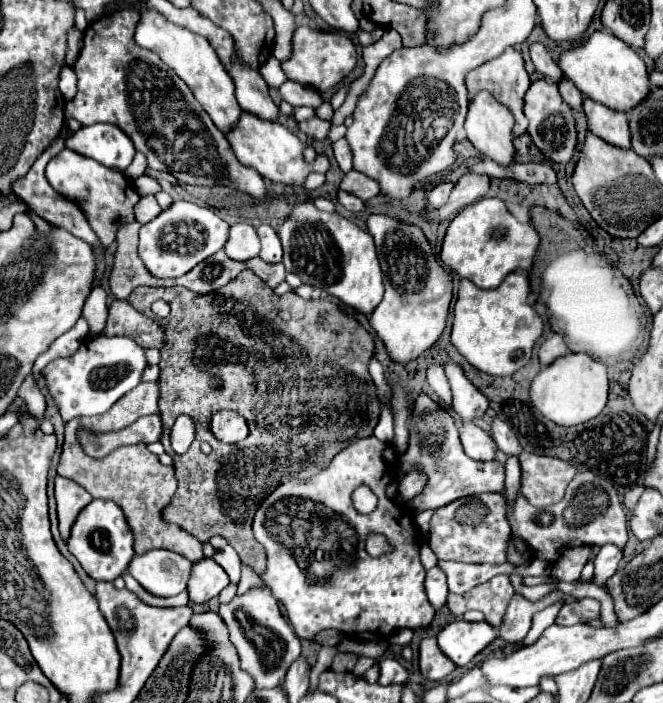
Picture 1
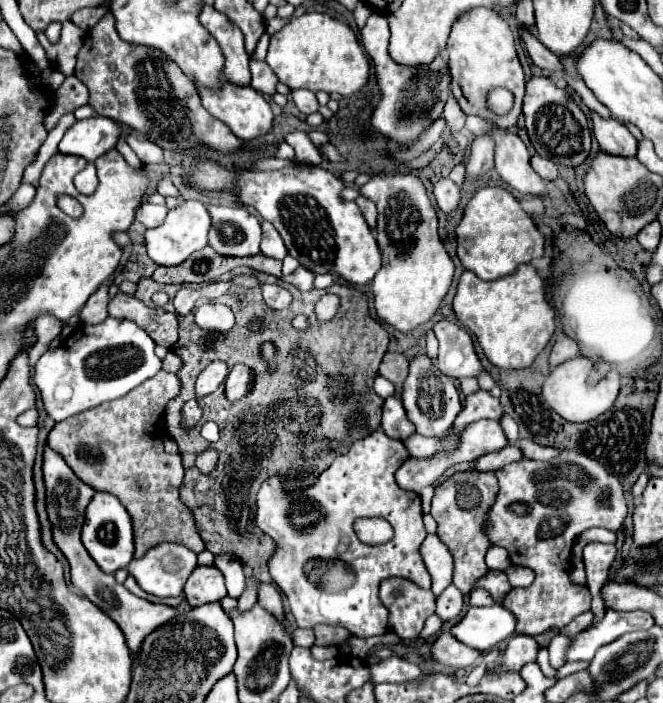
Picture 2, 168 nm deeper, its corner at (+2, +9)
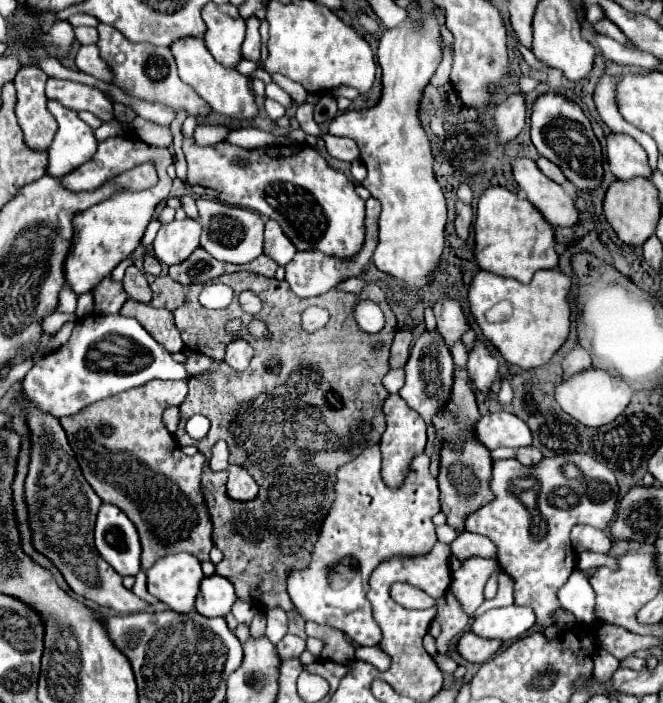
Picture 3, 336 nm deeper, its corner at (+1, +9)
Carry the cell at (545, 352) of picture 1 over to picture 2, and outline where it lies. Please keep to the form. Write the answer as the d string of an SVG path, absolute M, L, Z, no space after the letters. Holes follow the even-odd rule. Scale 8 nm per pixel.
M561 335L553 345L549 363L551 363L551 367L555 367L555 365L561 365L563 361L569 361L571 357L579 357L579 355L581 355L581 351L579 351L577 341L569 339L567 335Z

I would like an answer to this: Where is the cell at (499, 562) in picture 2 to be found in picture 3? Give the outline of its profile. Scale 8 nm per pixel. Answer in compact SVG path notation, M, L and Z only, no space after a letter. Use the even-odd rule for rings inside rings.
M464 531L464 533L452 543L452 553L456 553L456 557L458 557L460 561L464 561L466 557L472 557L472 555L496 559L498 549L496 549L496 545L494 545L490 539L480 537L480 535L476 535L476 533Z

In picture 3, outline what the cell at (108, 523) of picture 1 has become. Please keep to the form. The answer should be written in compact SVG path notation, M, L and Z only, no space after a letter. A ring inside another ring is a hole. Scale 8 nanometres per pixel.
M100 505L94 527L94 543L104 561L118 575L126 577L140 571L140 541L136 527L116 505Z

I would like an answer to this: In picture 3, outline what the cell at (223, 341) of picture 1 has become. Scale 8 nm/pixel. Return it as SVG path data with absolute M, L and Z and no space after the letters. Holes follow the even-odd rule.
M246 271L234 273L234 285L232 285L234 293L238 295L240 291L250 289L260 297L262 311L256 317L266 321L264 315L270 315L270 333L272 333L270 339L252 337L254 357L248 367L248 373L236 373L232 367L228 367L224 363L224 349L226 349L226 343L230 341L230 335L226 333L224 325L232 317L240 317L244 323L248 323L250 319L254 319L254 315L246 315L240 309L238 301L232 301L226 309L218 309L218 311L206 309L198 301L202 285L180 285L180 283L172 281L168 275L156 277L156 281L150 287L154 293L152 305L166 307L168 311L172 311L184 345L190 351L202 353L220 365L218 371L204 371L204 373L192 375L188 379L190 391L188 391L188 397L184 399L184 403L180 405L180 425L178 425L178 431L174 433L174 439L178 441L178 445L194 445L206 459L210 457L210 447L218 439L224 439L230 449L230 463L244 467L254 477L254 481L260 483L260 491L252 501L234 501L226 493L228 471L222 471L222 473L212 473L210 469L202 471L204 503L210 511L210 519L214 525L212 541L224 553L224 559L216 565L216 573L224 575L226 579L232 581L240 599L252 601L260 609L278 605L284 611L290 611L292 601L286 593L286 573L288 573L288 569L298 569L298 567L308 565L308 557L310 557L312 545L316 543L316 533L318 533L320 521L324 519L324 513L332 505L332 485L336 479L336 469L340 465L352 461L354 457L358 457L368 445L380 443L380 437L384 433L386 423L384 423L382 405L388 397L388 391L382 387L382 377L388 373L388 355L390 355L390 345L392 345L392 339L396 333L396 317L390 311L382 289L374 283L368 283L360 295L340 293L340 291L330 289L324 295L300 299L292 293L292 289L288 287L286 281L268 279L264 275L246 273ZM358 299L372 299L374 303L380 305L380 309L386 317L386 327L380 333L368 335L358 329L358 325L352 317L352 305ZM312 305L328 309L330 321L320 331L306 333L300 327L300 315L304 309L308 309ZM378 343L382 343L380 349L376 349ZM270 355L276 355L282 363L282 371L276 375L266 369L266 361ZM350 395L352 395L352 399L350 399ZM196 413L208 417L212 423L212 431L208 431L208 435L204 439L192 439L184 431L186 421ZM308 433L312 433L312 451L308 451L306 441L304 443L298 441L300 435L308 435ZM342 437L344 437L344 441L342 441Z

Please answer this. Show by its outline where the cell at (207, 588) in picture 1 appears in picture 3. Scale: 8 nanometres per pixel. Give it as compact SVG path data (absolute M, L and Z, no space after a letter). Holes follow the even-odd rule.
M210 575L200 581L196 595L196 611L204 617L224 617L236 599L232 583L222 575Z

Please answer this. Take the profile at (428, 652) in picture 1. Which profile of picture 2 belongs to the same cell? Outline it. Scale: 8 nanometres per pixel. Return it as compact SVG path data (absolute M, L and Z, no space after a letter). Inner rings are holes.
M449 631L441 633L439 639L433 643L433 657L445 665L451 665L455 669L459 667L469 667L479 661L483 651L471 649L469 645L463 645L457 641Z

